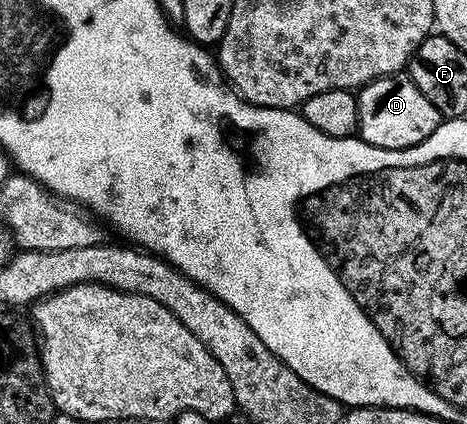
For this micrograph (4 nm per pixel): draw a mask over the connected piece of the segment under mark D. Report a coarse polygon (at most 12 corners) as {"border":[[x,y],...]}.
{"border":[[408,75],[356,93],[357,132],[414,148],[443,117]]}

